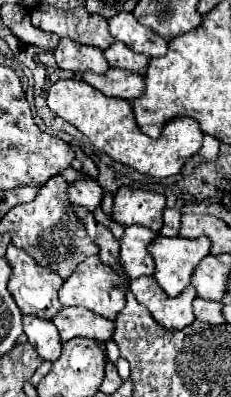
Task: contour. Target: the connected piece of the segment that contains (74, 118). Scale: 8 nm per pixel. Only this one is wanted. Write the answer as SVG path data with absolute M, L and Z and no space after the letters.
M83 80L55 82L47 94L47 106L57 116L71 122L79 132L83 132L97 150L105 152L107 156L111 156L113 160L125 166L135 168L141 174L149 174L155 178L173 176L181 170L187 158L195 156L201 150L203 132L195 122L195 118L177 116L163 126L163 132L159 138L149 138L137 128L131 104L127 100L109 98Z

